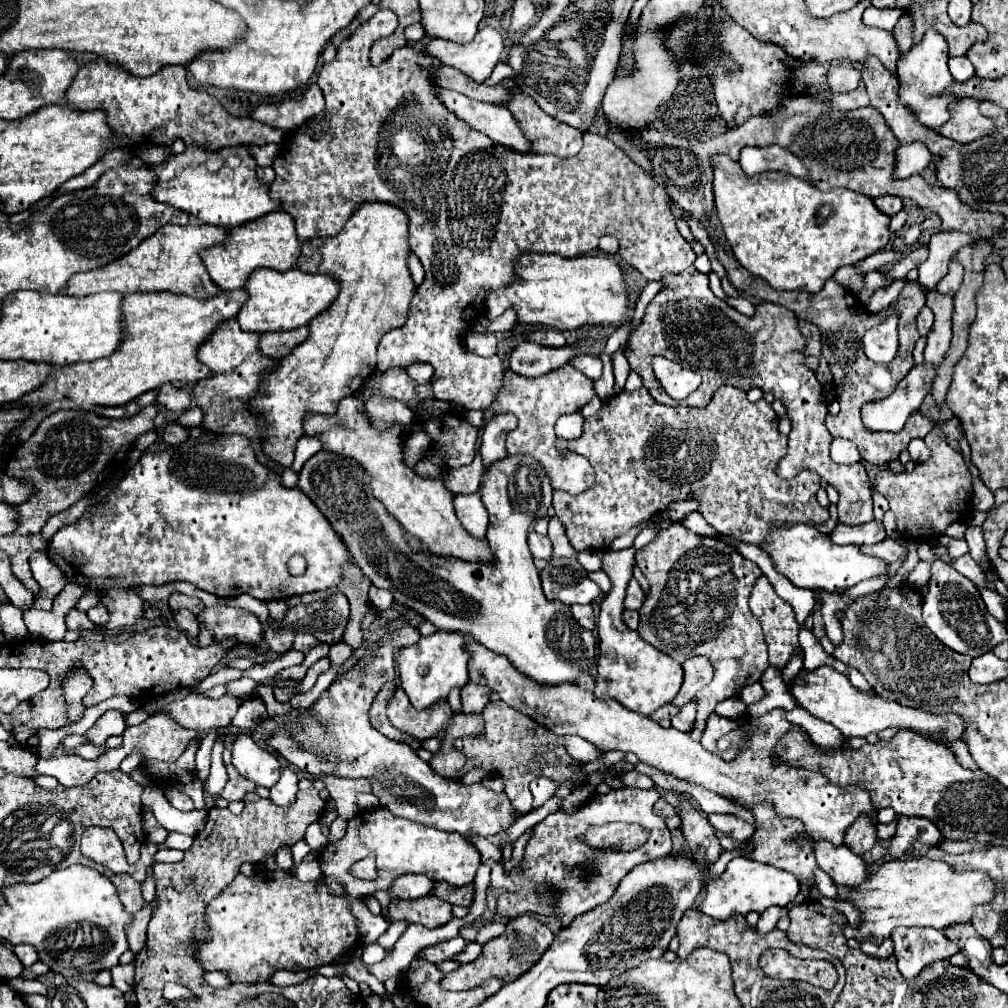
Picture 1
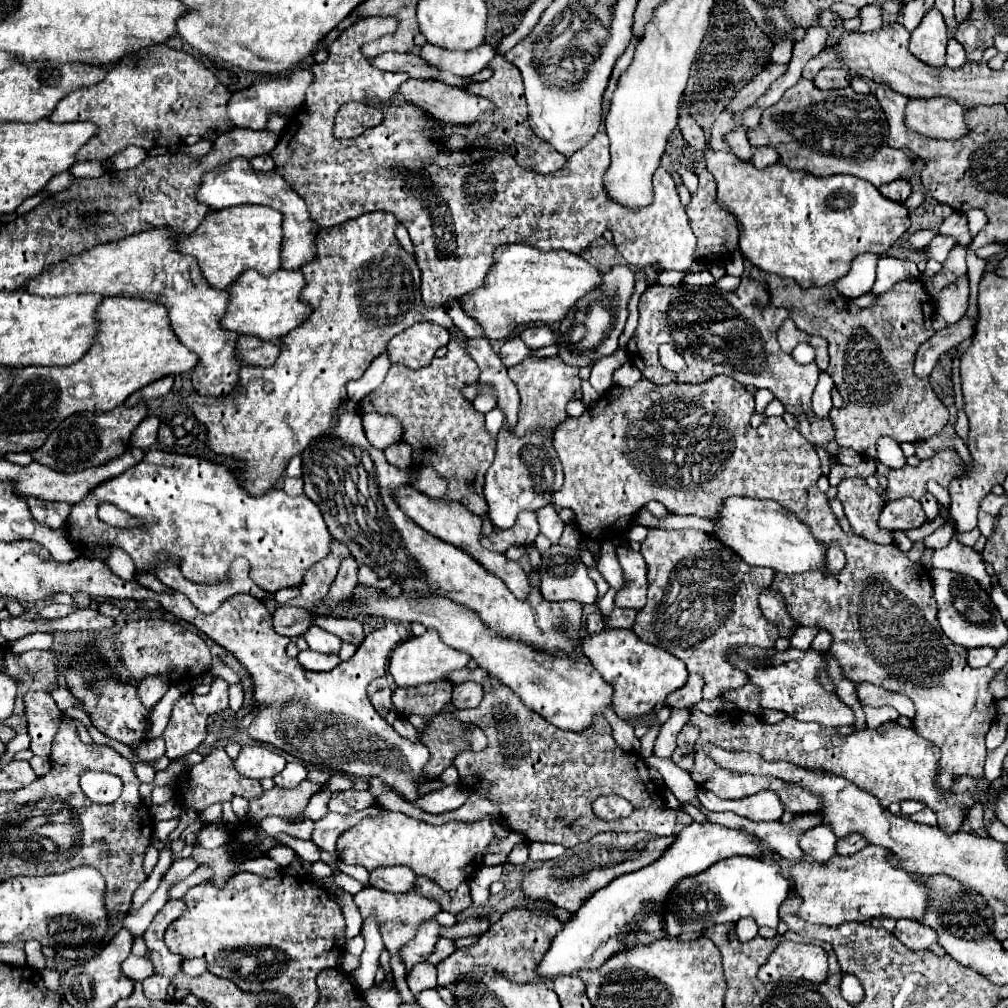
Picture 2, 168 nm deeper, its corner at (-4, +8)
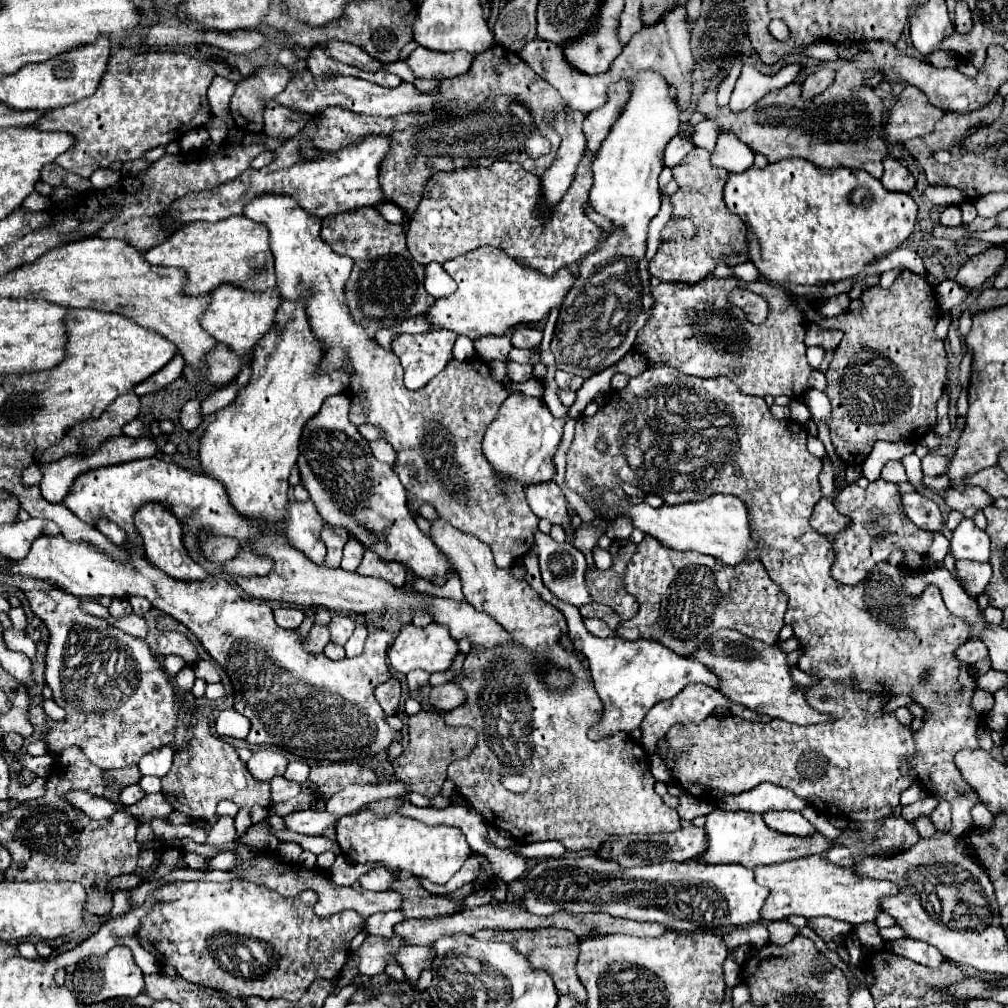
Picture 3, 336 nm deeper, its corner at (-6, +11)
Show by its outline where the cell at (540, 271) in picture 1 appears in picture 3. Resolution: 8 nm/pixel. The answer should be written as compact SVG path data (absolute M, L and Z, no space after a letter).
M497 247L473 249L457 259L445 261L443 269L455 279L459 289L449 297L437 299L425 311L425 317L431 327L449 329L457 335L467 335L469 339L481 335L503 335L515 325L545 319L553 307L561 305L575 281L575 275L567 267L557 271L555 277L545 277L535 269L509 261L509 257L505 257Z

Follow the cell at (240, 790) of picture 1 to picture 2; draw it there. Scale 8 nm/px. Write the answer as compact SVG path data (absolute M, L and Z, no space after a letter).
M217 748L209 756L205 756L203 764L199 762L199 764L195 764L189 770L189 778L185 778L185 784L181 780L179 794L181 794L181 798L175 798L177 804L191 804L197 812L201 812L203 808L207 808L211 804L217 804L217 802L231 800L233 796L243 796L247 800L253 800L255 796L261 796L263 790L261 790L261 784L257 780L251 780L251 778L241 776L235 770L233 760L227 756L227 752L223 748Z

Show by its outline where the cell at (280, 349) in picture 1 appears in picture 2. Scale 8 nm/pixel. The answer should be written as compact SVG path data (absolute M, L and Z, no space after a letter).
M241 336L237 344L237 356L245 364L271 366L283 348L283 340L261 340L257 336Z

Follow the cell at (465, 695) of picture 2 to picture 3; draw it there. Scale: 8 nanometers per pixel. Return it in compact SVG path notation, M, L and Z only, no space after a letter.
M445 683L445 685L433 687L429 693L429 703L439 713L451 711L451 709L459 707L463 701L465 701L465 693L463 693L463 689L457 689L455 683Z

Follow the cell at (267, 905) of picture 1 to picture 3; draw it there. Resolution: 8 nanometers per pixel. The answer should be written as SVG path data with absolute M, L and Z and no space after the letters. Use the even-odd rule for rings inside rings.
M233 879L233 881L225 881L225 883L213 883L213 881L189 881L189 883L171 883L171 885L165 885L165 887L161 887L161 889L157 889L157 893L153 895L153 899L155 899L155 903L153 903L153 907L151 907L151 911L141 919L141 925L139 925L139 931L137 931L137 939L139 939L139 943L141 943L141 947L143 949L147 949L149 953L153 953L155 955L155 959L159 961L159 955L161 955L161 961L165 963L167 961L167 965L171 965L181 977L185 977L187 981L193 981L193 983L199 983L199 985L209 985L209 987L213 987L213 989L219 989L219 991L225 991L225 993L229 993L231 997L261 997L261 999L287 999L287 1001L299 1001L301 997L303 997L303 993L309 989L309 985L315 981L315 979L333 979L335 975L339 975L339 971L341 971L341 965L345 965L345 961L347 961L347 955L351 953L351 941L353 941L353 937L363 929L363 925L365 925L365 919L357 913L357 911L341 911L341 913L335 913L333 917L317 917L315 913L313 913L313 905L315 905L315 901L317 901L317 895L313 893L313 891L305 891L305 893L301 893L301 895L297 895L297 897L281 897L279 893L273 893L273 891L269 891L269 889L265 889L263 885L255 885L255 883L247 883L247 881L241 881L241 879ZM245 943L259 943L259 951L261 949L265 949L265 979L263 979L263 969L259 967L259 965L253 965L253 961L255 959L259 959L263 953L253 953L251 949L249 949L249 953L251 953L251 963L245 963L245 961L249 961L249 959L245 959L245 955L237 955L237 945L245 945Z

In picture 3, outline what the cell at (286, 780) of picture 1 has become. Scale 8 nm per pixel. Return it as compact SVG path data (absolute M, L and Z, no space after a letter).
M298 760L289 763L289 767L287 767L287 771L285 771L285 779L303 783L303 781L307 781L307 777L309 777L309 765L307 765L307 763L301 763L301 761Z

